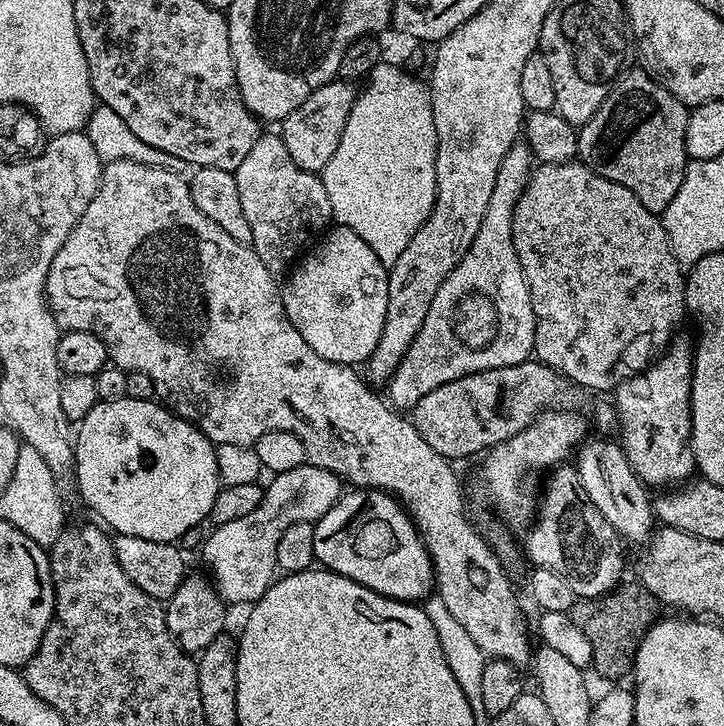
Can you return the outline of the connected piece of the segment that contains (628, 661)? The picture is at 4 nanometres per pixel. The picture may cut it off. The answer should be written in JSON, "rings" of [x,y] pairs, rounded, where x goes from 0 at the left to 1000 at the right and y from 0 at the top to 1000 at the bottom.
{"rings":[[[874,802],[858,803],[855,807],[837,817],[834,821],[814,821],[797,825],[791,835],[789,848],[804,873],[809,873],[809,880],[815,883],[818,897],[816,919],[823,920],[823,926],[840,939],[851,939],[855,931],[862,931],[874,924],[881,901],[881,890],[887,879],[909,853],[909,828],[898,813],[892,813],[888,804]]]}

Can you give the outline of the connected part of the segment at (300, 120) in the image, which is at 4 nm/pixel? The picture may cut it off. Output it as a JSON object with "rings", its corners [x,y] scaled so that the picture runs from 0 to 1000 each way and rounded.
{"rings":[[[468,107],[453,116],[439,118],[412,152],[406,152],[390,168],[390,186],[395,207],[401,207],[401,218],[412,223],[420,237],[446,238],[450,223],[461,218],[461,207],[467,207],[467,196],[472,196],[472,179],[478,179],[478,163],[483,163],[483,152],[489,152],[489,140],[494,131],[490,114]]]}

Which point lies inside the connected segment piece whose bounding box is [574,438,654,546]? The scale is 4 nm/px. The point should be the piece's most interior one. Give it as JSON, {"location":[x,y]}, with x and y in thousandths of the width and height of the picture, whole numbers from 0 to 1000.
{"location":[838,656]}

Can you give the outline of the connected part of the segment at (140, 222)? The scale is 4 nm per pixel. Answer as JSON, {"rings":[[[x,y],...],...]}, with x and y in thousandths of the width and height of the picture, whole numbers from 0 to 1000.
{"rings":[[[151,220],[142,227],[138,240],[138,260],[130,267],[124,284],[113,295],[113,300],[97,317],[86,344],[75,355],[75,361],[66,373],[66,382],[61,390],[61,406],[64,409],[65,428],[77,439],[79,449],[88,457],[106,457],[119,455],[135,460],[141,471],[149,478],[149,494],[159,506],[170,507],[173,512],[195,512],[207,515],[207,521],[215,533],[215,544],[224,552],[228,562],[238,563],[244,573],[271,585],[279,598],[294,612],[316,612],[318,614],[352,614],[362,598],[374,595],[403,595],[421,614],[424,638],[439,642],[445,647],[456,647],[468,656],[471,663],[481,661],[488,674],[519,672],[523,678],[537,678],[547,685],[559,700],[564,709],[575,720],[575,729],[586,740],[586,752],[597,764],[597,781],[599,784],[599,810],[616,829],[622,846],[633,851],[637,862],[644,862],[649,879],[655,879],[656,887],[666,894],[670,905],[681,909],[698,909],[714,917],[729,917],[735,913],[738,886],[729,877],[729,865],[718,850],[718,832],[707,817],[707,804],[696,789],[698,778],[689,766],[680,758],[680,751],[669,742],[649,709],[649,701],[644,693],[644,678],[635,672],[635,661],[623,638],[613,632],[594,614],[588,614],[588,603],[577,598],[577,592],[569,585],[562,572],[554,570],[548,563],[533,555],[529,544],[518,545],[512,540],[510,525],[501,517],[497,518],[490,506],[483,501],[468,501],[445,493],[445,488],[434,488],[412,460],[406,444],[392,426],[392,405],[388,393],[381,391],[383,382],[367,366],[362,366],[362,355],[344,337],[329,333],[301,311],[301,306],[290,306],[273,284],[268,284],[265,260],[261,249],[250,238],[224,234],[218,229],[202,229],[196,223],[184,220]]]}

